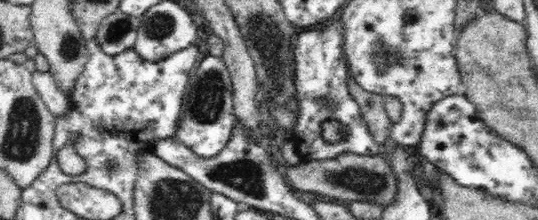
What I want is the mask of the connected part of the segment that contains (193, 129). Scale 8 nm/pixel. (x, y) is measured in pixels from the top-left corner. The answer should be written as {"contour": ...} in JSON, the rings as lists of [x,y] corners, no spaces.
{"contour":[[[209,53],[197,63],[197,68],[189,77],[191,91],[187,92],[182,103],[185,117],[178,123],[176,137],[200,159],[217,156],[233,136],[236,116],[232,103],[232,78],[229,74],[222,57]]]}

